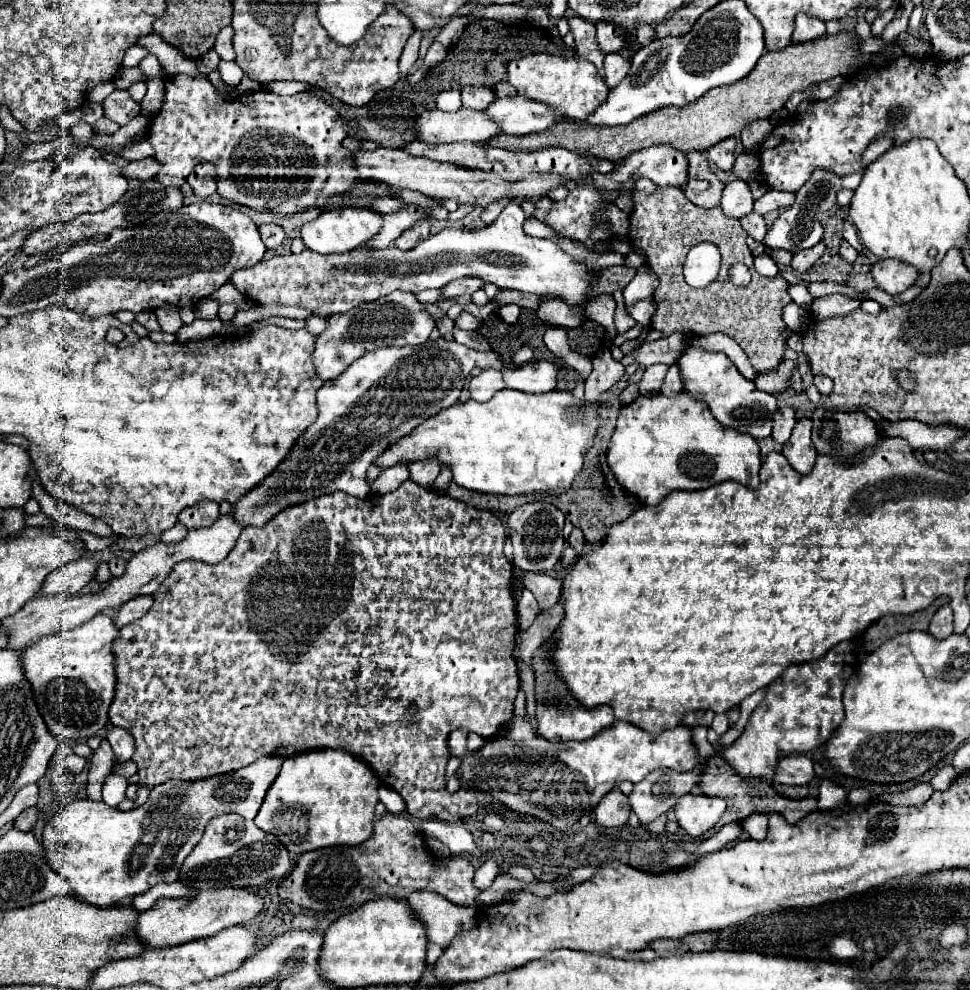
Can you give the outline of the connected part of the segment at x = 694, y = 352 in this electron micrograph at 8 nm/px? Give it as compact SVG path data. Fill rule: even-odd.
M686 347L678 359L678 365L684 377L684 389L690 391L696 399L702 399L710 407L716 421L720 421L724 427L748 433L754 439L770 437L774 411L778 411L776 397L756 389L754 383L748 381L724 353Z

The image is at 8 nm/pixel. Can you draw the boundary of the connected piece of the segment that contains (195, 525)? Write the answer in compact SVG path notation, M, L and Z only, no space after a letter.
M202 501L196 503L194 507L186 507L180 513L180 523L186 525L188 529L202 529L202 527L210 527L214 525L214 521L220 517L220 509L218 503L214 501Z

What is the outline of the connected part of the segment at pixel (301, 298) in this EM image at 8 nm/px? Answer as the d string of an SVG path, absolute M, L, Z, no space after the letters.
M512 201L496 221L482 229L442 229L410 251L402 251L398 247L366 251L366 245L362 245L348 253L320 255L304 249L300 255L274 255L250 269L234 271L230 283L258 305L296 305L312 311L316 317L328 317L332 313L346 313L364 301L380 299L396 289L416 293L444 287L446 283L466 275L476 275L500 289L562 297L566 303L580 305L584 311L584 295L592 287L592 279L586 275L590 269L574 263L552 241L526 235L522 229L524 221L524 211Z

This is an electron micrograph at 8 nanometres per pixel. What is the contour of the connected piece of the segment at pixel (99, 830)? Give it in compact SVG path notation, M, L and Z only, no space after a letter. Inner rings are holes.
M260 757L248 767L242 767L226 775L214 775L210 779L200 779L190 783L170 779L154 787L150 791L150 799L132 811L120 811L108 807L102 801L100 803L88 799L74 801L56 813L54 819L50 819L48 825L44 827L42 845L48 851L54 871L58 871L68 881L74 895L82 897L86 903L96 907L110 907L134 895L142 895L158 883L178 881L184 859L196 847L196 843L204 833L204 825L212 817L230 811L246 819L254 819L270 783L276 779L280 771L280 765L282 765L282 757Z

